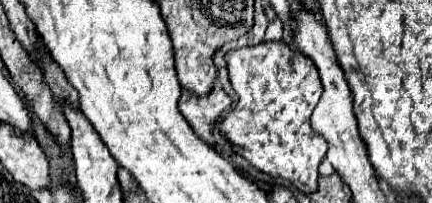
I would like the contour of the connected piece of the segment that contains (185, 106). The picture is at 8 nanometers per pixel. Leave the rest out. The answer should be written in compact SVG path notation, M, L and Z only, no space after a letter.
M214 85L206 97L198 97L182 89L178 107L186 121L192 125L194 133L204 139L208 145L214 145L212 137L212 125L220 117L220 113L230 107L232 99L222 91L220 85Z

